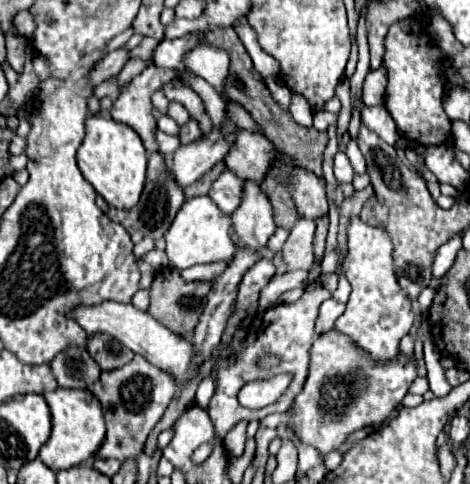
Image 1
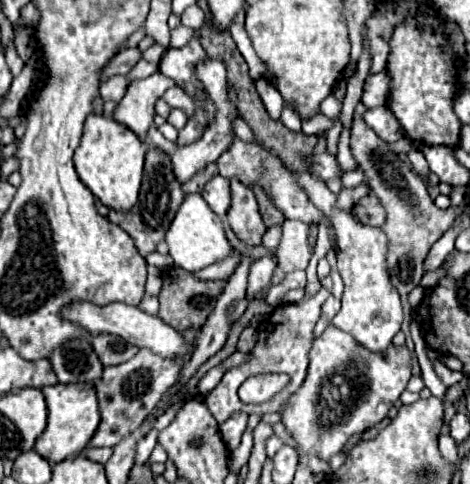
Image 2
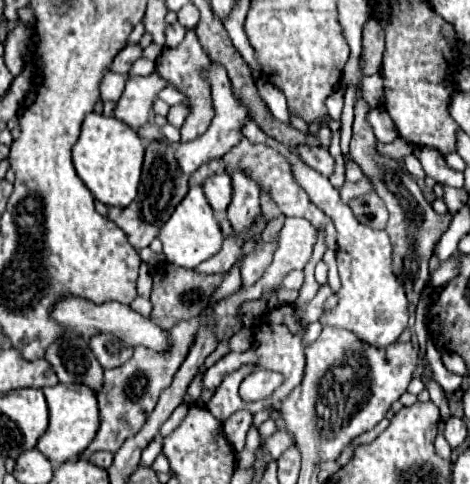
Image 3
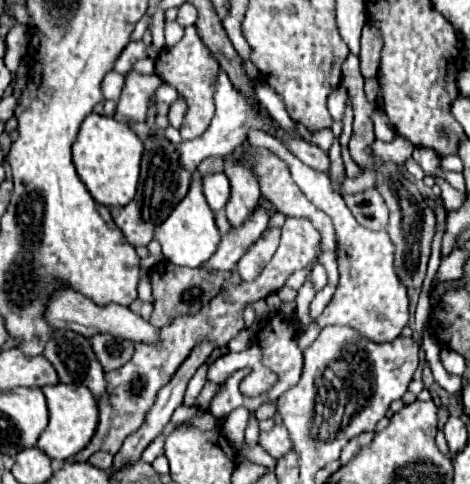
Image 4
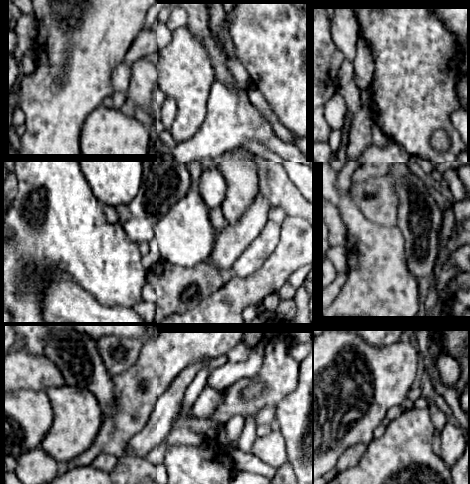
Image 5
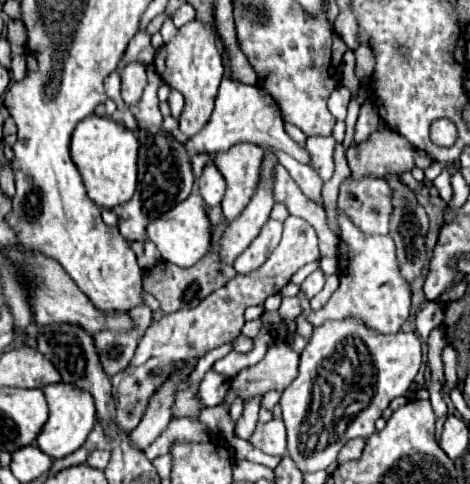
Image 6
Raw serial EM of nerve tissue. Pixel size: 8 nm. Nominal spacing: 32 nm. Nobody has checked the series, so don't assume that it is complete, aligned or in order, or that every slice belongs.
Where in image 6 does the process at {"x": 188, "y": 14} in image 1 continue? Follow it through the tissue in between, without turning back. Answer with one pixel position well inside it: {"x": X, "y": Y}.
{"x": 185, "y": 15}

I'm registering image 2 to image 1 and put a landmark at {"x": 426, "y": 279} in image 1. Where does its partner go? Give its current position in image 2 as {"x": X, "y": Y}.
{"x": 414, "y": 278}

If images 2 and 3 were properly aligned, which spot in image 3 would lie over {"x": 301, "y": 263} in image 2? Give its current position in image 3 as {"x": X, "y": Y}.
{"x": 299, "y": 262}

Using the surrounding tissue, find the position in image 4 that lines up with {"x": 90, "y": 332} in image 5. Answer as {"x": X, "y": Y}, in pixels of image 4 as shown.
{"x": 85, "y": 330}

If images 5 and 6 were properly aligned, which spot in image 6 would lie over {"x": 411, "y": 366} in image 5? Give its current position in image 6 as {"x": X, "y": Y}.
{"x": 414, "y": 358}

